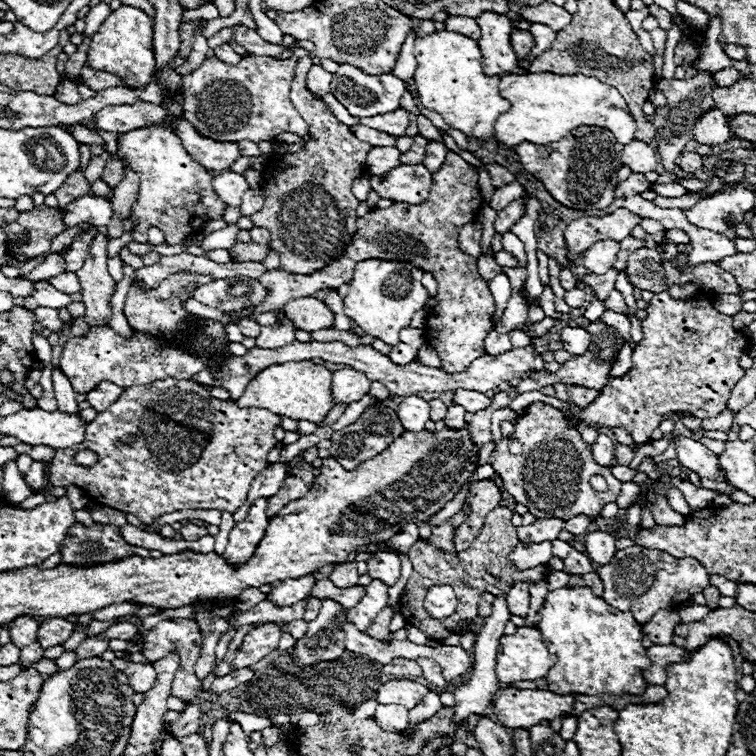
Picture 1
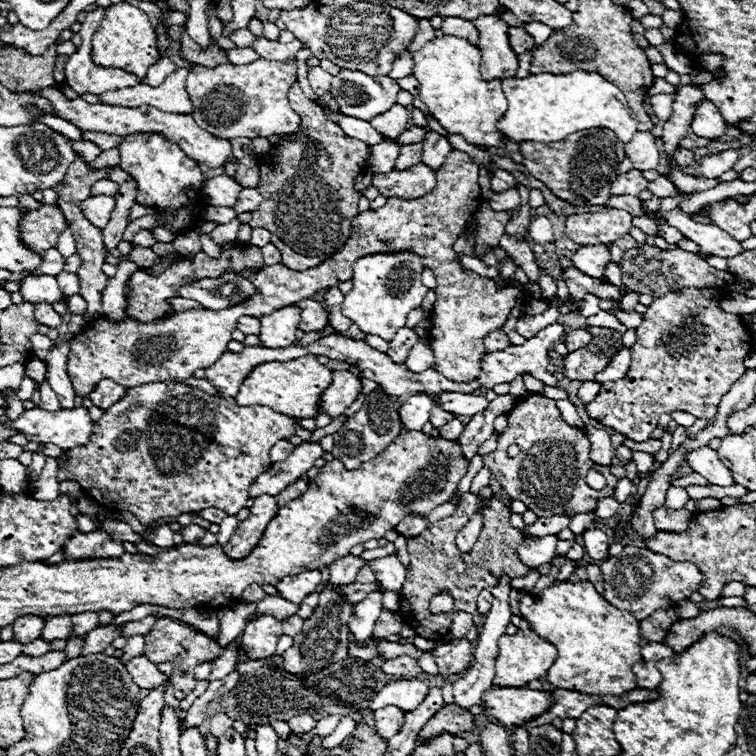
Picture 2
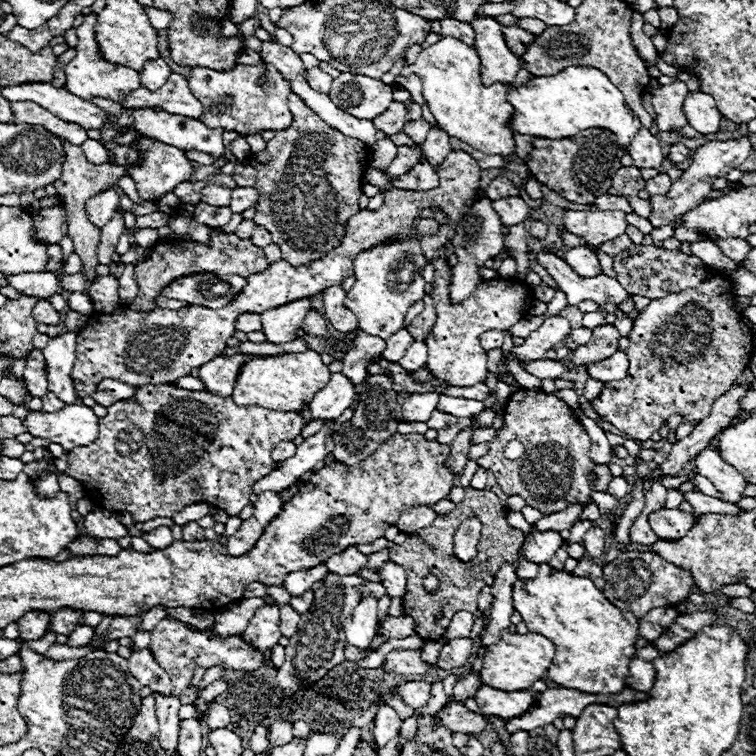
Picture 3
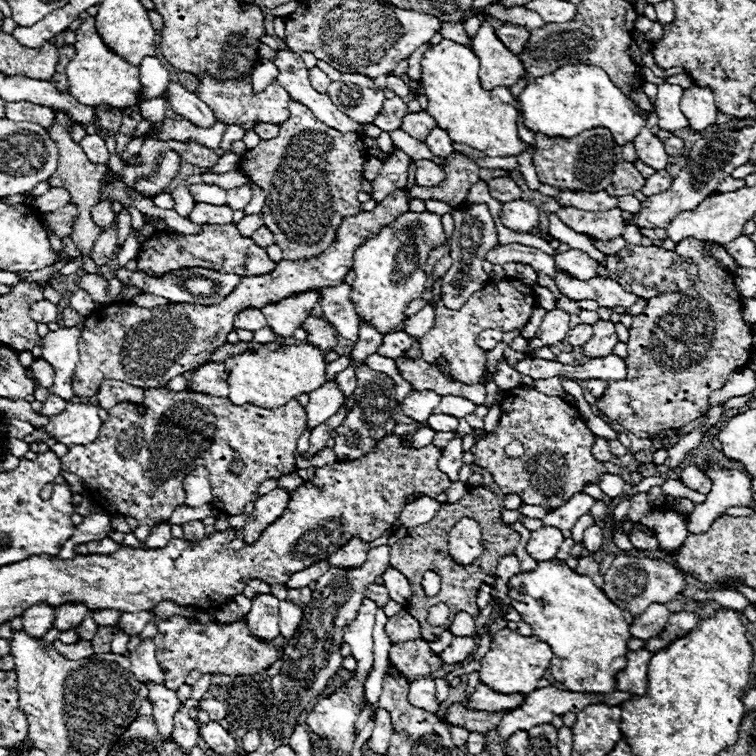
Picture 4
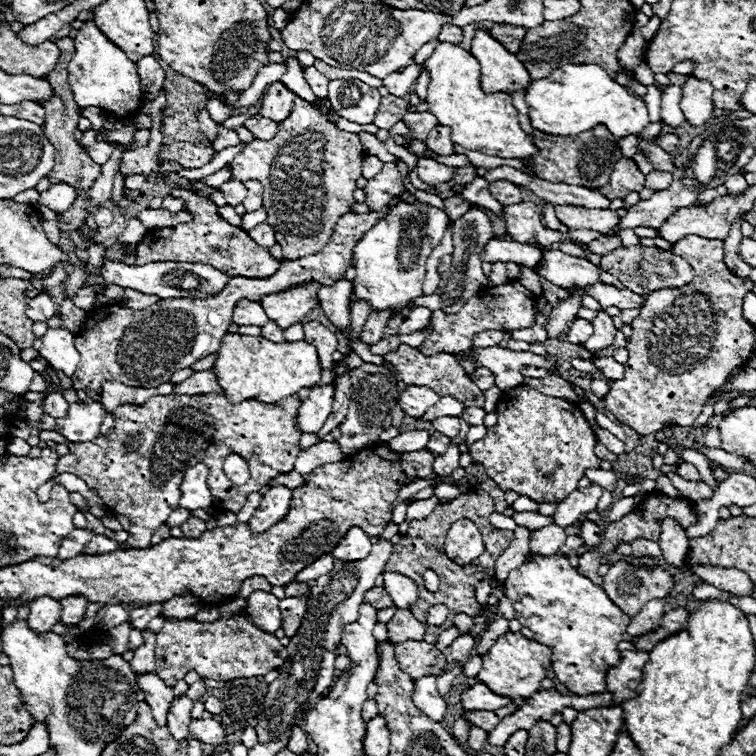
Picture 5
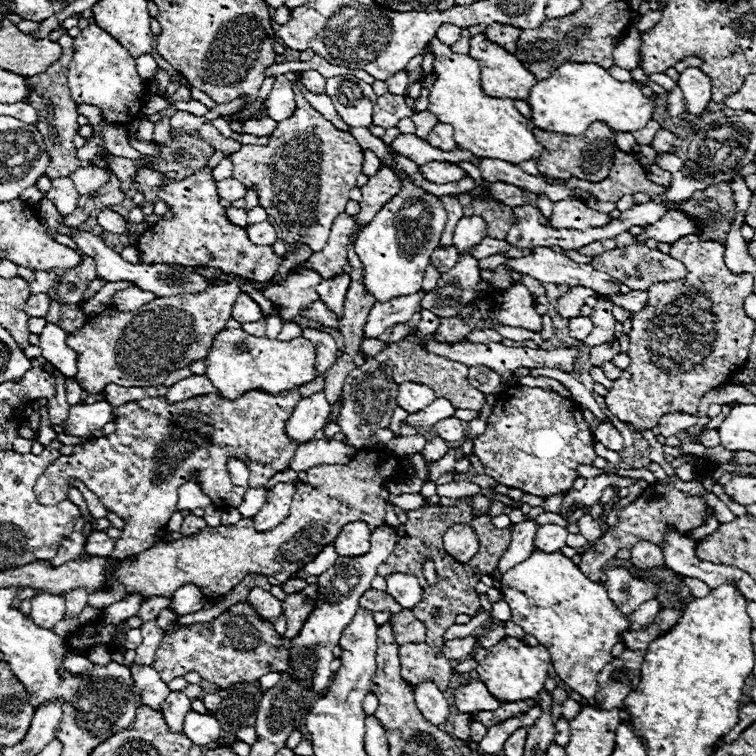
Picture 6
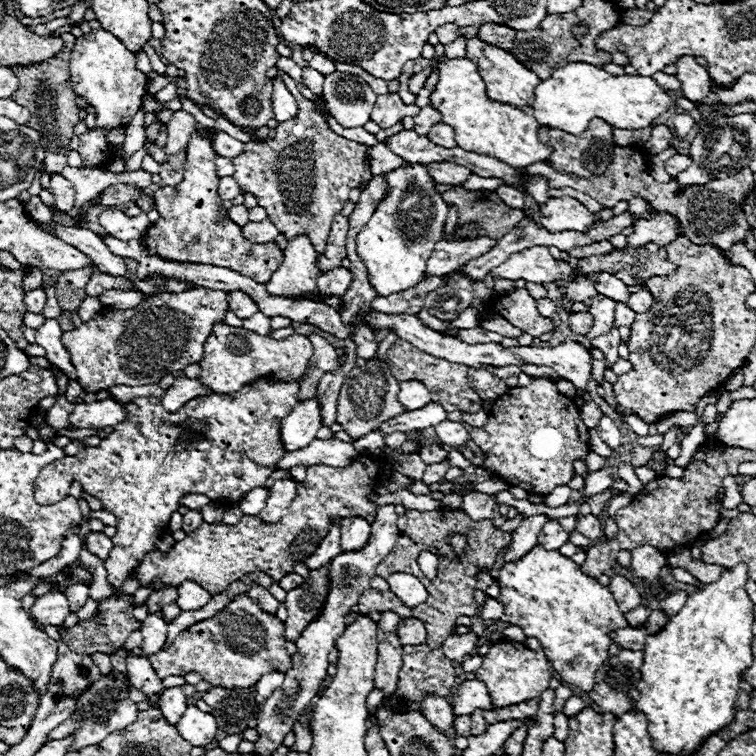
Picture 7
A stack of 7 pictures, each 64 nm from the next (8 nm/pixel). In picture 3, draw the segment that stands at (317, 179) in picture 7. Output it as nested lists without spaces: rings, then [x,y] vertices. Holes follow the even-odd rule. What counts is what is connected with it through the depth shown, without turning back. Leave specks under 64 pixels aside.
[[[288,94],[288,106],[294,114],[290,130],[276,132],[276,136],[266,142],[266,150],[248,156],[250,164],[258,170],[254,188],[260,194],[260,202],[254,222],[256,226],[270,230],[272,242],[278,244],[282,250],[282,260],[292,266],[304,266],[324,258],[330,250],[334,250],[334,246],[342,244],[348,220],[356,212],[360,212],[358,198],[362,196],[362,176],[366,170],[364,164],[368,164],[370,150],[362,140],[346,138],[344,134],[322,122],[322,118],[312,108],[308,108],[298,94]]]

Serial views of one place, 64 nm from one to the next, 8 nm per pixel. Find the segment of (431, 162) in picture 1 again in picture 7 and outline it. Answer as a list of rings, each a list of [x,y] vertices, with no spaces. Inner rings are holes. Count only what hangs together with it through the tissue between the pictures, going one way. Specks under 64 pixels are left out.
[[[438,122],[430,128],[428,132],[428,138],[438,144],[438,146],[444,146],[444,148],[454,148],[456,142],[454,142],[454,130],[450,126],[446,126],[444,122]]]

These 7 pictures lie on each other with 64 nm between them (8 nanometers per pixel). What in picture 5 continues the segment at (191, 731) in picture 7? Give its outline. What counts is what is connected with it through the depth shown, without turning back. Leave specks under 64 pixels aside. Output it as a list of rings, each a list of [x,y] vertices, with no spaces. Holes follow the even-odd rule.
[[[194,718],[192,720],[192,734],[194,734],[196,740],[200,740],[204,744],[212,744],[212,746],[228,744],[226,742],[226,732],[224,732],[222,724],[216,722],[214,718],[210,718],[210,720]]]

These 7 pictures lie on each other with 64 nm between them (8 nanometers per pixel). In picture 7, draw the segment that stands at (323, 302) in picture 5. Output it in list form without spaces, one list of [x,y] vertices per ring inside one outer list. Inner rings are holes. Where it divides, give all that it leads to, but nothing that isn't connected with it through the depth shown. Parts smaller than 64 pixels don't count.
[[[346,268],[330,270],[330,274],[320,274],[320,276],[318,276],[318,292],[320,292],[324,298],[330,298],[330,296],[342,298],[344,292],[348,290],[350,282],[352,282],[350,270],[346,270]]]

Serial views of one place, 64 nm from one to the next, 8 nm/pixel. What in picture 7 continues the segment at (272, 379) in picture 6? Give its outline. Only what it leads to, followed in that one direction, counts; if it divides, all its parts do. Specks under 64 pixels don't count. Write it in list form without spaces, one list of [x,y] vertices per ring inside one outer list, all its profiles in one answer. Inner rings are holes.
[[[222,324],[218,330],[214,330],[214,334],[210,334],[210,342],[206,344],[206,358],[200,362],[202,372],[198,380],[206,382],[206,386],[210,386],[216,394],[236,394],[242,386],[254,384],[260,378],[268,378],[272,382],[300,382],[308,372],[312,354],[312,344],[302,334],[274,340],[270,336],[260,336],[244,328]]]

